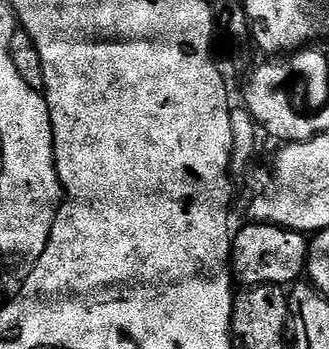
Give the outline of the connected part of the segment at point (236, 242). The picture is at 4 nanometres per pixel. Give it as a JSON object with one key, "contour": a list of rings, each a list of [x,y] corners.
{"contour":[[[249,223],[232,236],[230,267],[233,279],[247,288],[255,288],[258,284],[290,286],[301,281],[306,271],[307,237],[278,224]]]}

